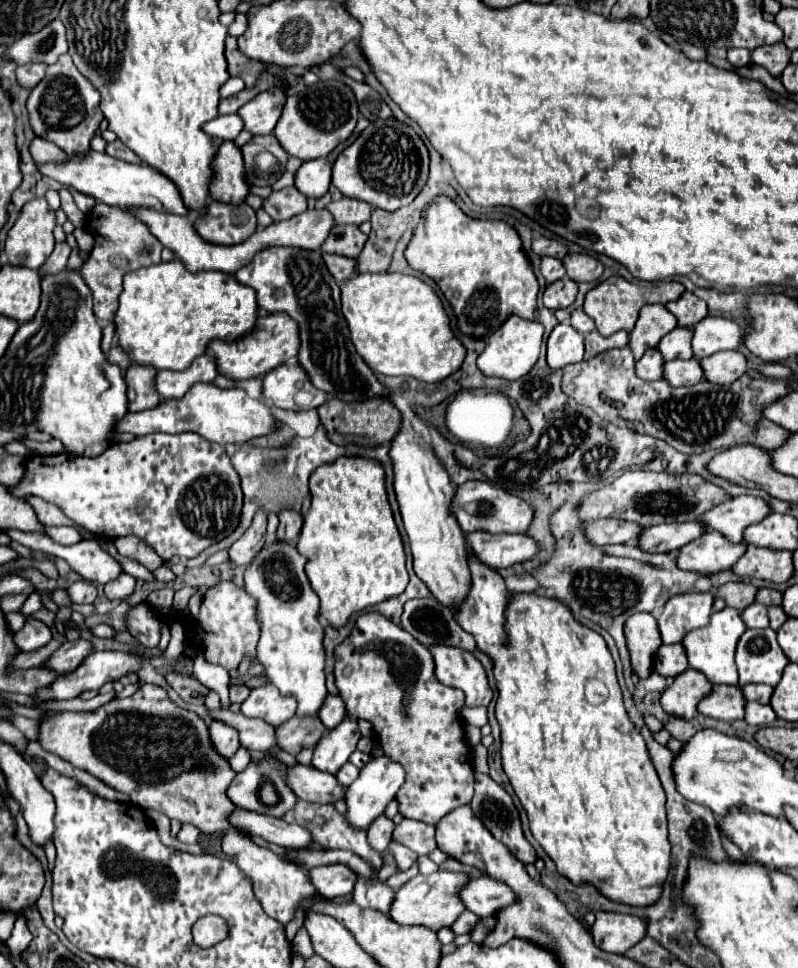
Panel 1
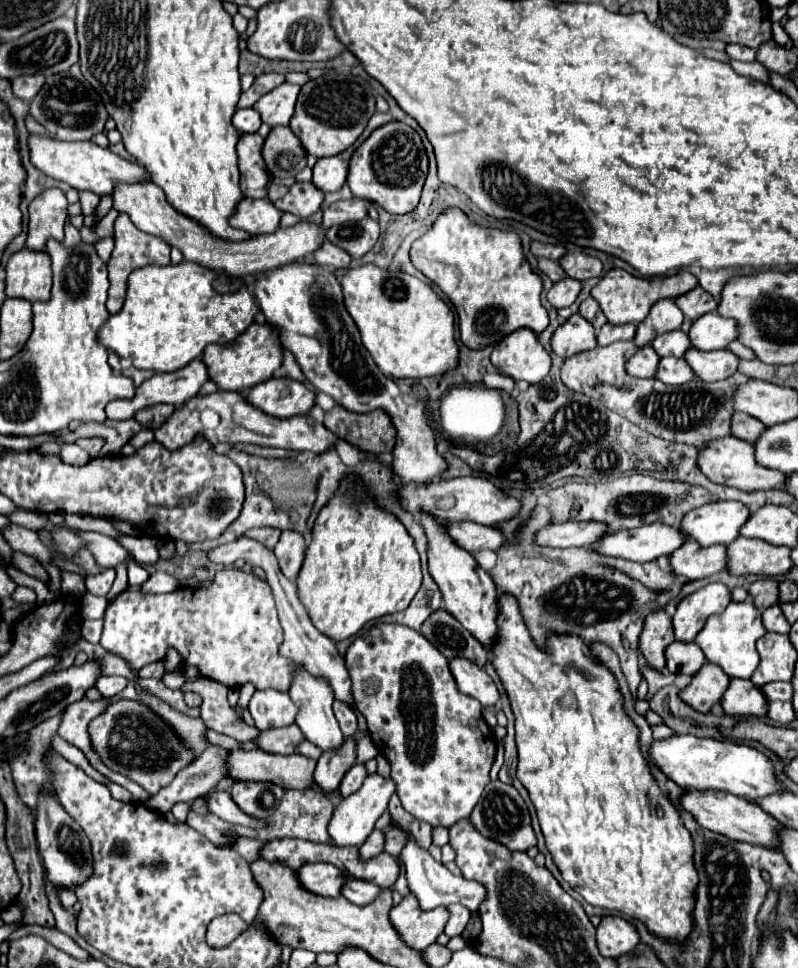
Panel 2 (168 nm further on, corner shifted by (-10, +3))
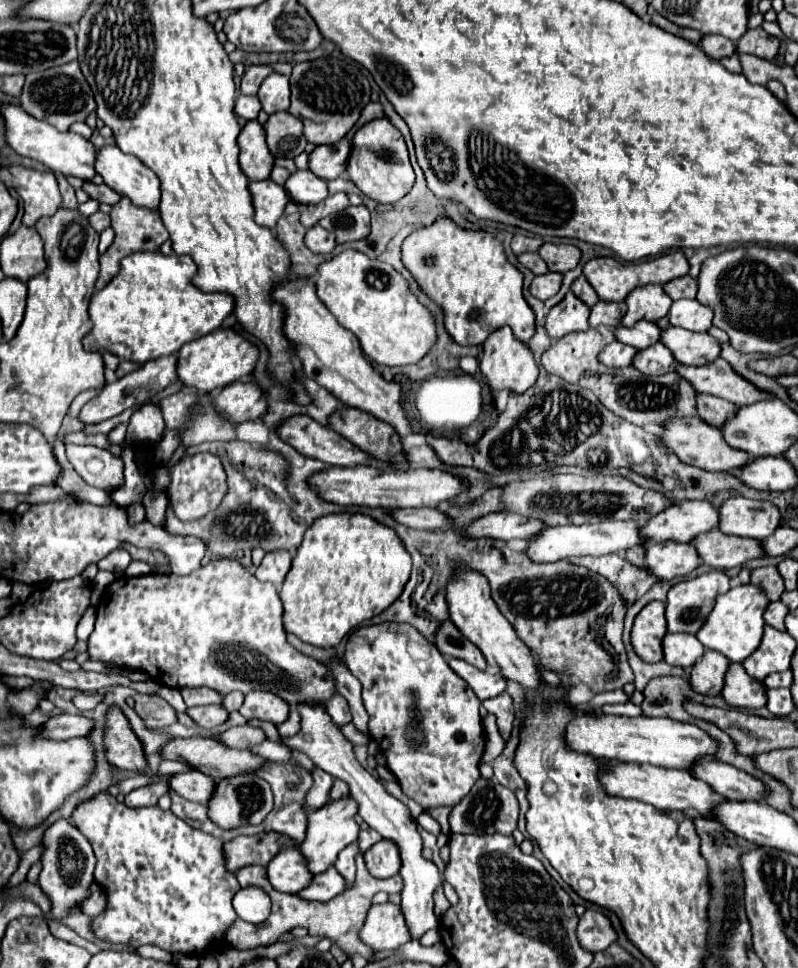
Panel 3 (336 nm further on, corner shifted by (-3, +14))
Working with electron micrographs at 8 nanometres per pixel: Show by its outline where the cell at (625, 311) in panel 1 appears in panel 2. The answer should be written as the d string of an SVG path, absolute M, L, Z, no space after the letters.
M612 268L592 288L592 298L598 300L598 304L602 306L602 312L606 314L608 322L612 322L612 324L628 324L628 322L630 324L640 324L648 316L654 302L658 302L662 298L676 298L680 294L690 292L696 286L698 286L698 278L694 274L690 274L690 272L686 272L686 270L676 272L672 276L646 280L646 278L632 276L622 268Z

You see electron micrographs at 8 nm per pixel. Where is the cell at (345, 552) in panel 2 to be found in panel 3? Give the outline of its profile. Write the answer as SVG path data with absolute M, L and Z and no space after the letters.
M331 513L317 517L305 531L305 539L299 545L291 571L281 587L281 601L285 607L283 627L305 643L317 647L335 647L349 633L349 629L385 611L403 593L409 575L411 555L395 529L363 513Z

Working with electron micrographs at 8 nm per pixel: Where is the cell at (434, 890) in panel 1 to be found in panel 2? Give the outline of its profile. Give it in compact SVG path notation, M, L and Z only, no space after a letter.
M408 894L398 906L390 910L390 924L402 936L408 948L424 950L444 932L444 924L448 922L448 910L436 908L430 912L422 912L412 894Z

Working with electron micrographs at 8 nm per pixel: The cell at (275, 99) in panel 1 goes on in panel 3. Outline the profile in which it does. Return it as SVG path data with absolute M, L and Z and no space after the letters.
M271 73L259 87L257 97L263 105L263 111L269 115L275 111L289 109L289 77Z

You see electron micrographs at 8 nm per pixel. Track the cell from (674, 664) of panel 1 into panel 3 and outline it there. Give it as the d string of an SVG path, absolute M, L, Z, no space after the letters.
M667 633L663 637L663 653L669 665L691 667L705 653L705 649L695 635Z

